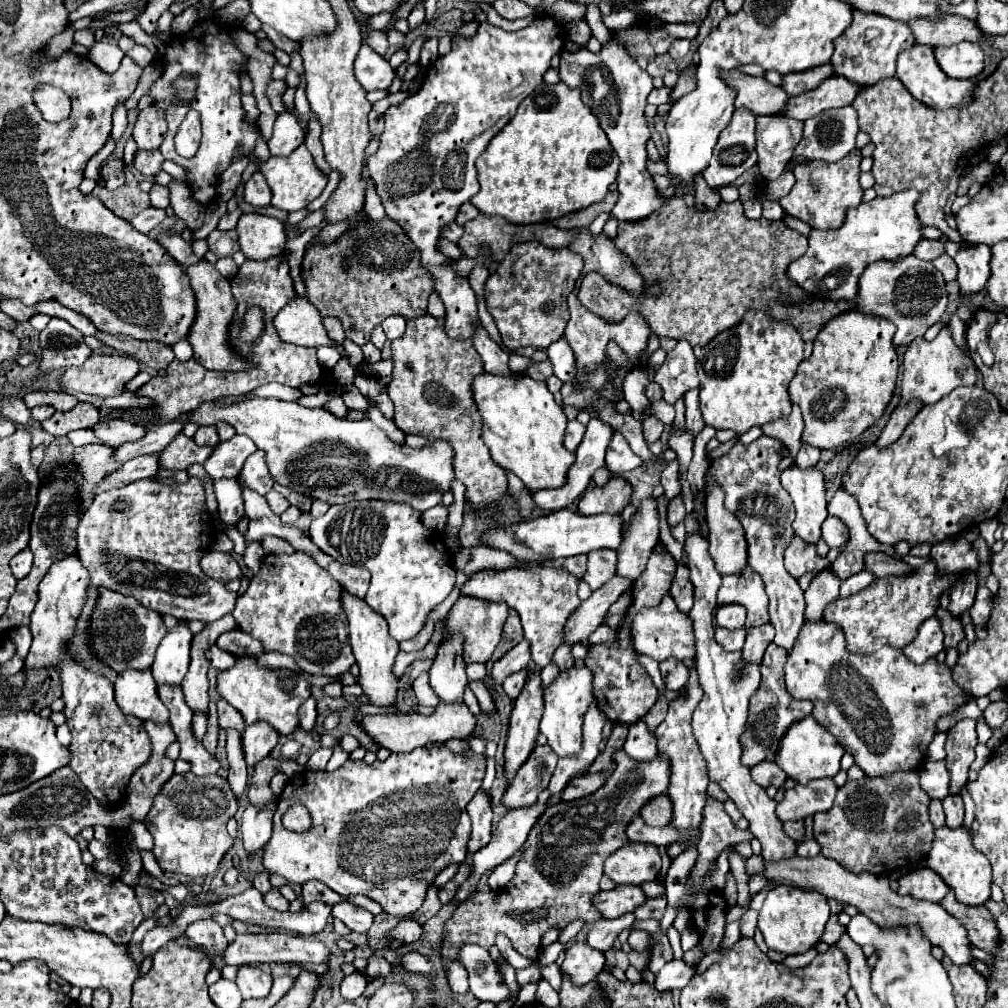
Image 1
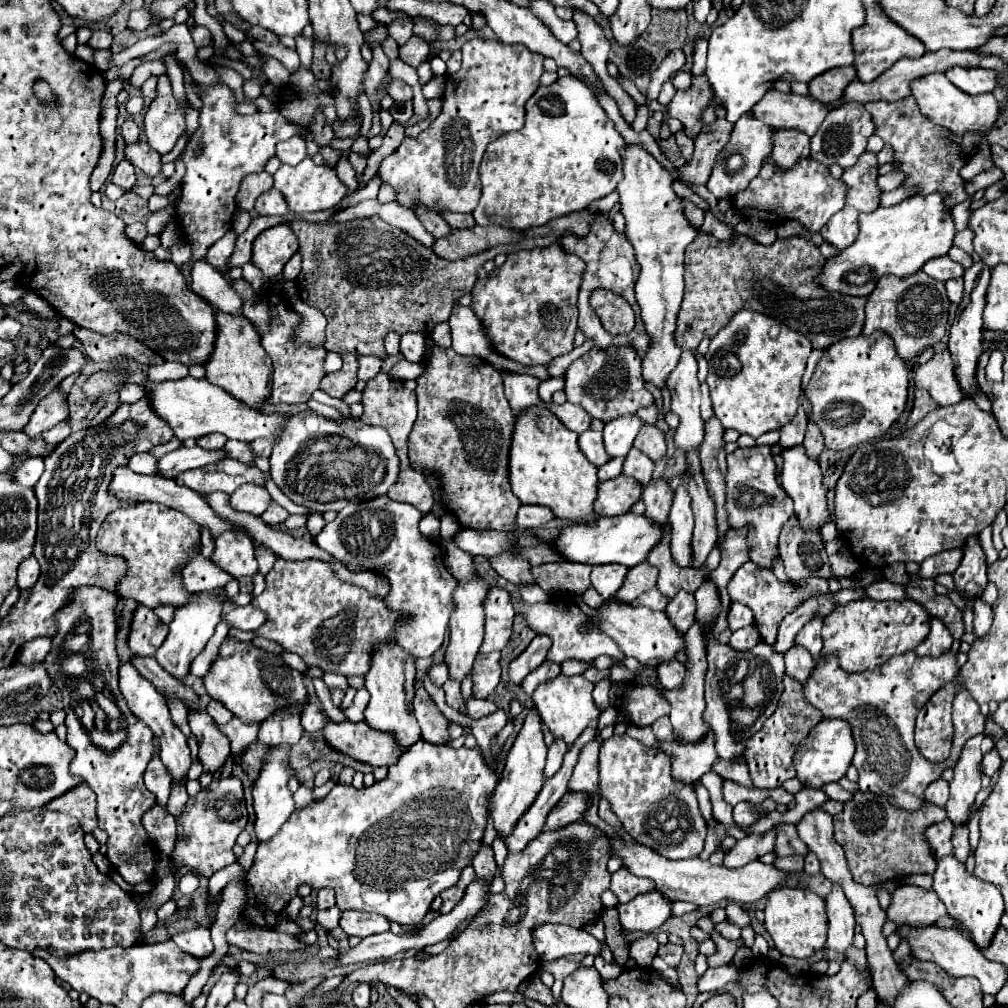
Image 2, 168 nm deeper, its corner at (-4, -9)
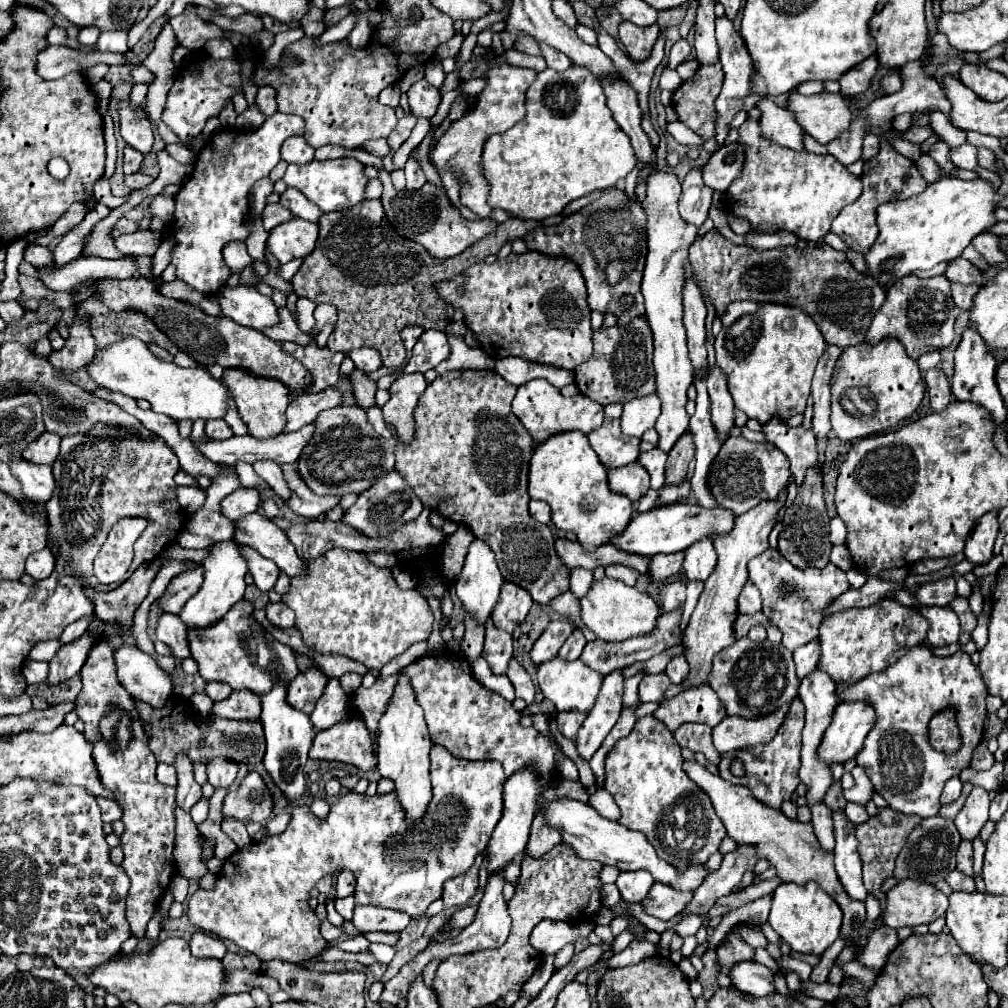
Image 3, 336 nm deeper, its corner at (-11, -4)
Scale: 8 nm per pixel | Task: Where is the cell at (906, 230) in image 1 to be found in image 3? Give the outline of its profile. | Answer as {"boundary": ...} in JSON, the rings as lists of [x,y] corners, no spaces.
{"boundary":[[[941,179],[919,195],[883,203],[877,211],[879,237],[865,255],[869,275],[887,283],[919,269],[931,269],[941,261],[957,259],[973,237],[989,231],[997,223],[995,209],[1001,199],[1003,197],[985,179]]]}

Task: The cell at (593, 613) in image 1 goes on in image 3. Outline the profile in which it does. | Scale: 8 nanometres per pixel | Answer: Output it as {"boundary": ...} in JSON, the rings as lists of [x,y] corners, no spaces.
{"boundary":[[[683,551],[671,555],[651,557],[651,581],[665,581],[671,575],[677,575],[683,565]]]}

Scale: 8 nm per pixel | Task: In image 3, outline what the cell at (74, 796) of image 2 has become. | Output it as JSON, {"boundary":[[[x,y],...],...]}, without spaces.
{"boundary":[[[97,799],[97,801],[99,801],[99,807],[101,807],[105,823],[113,823],[113,821],[121,819],[123,811],[121,811],[121,807],[119,807],[117,801],[113,801],[113,799]]]}

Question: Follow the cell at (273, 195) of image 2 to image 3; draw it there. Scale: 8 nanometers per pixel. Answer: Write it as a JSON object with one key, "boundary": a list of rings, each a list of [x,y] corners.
{"boundary":[[[287,187],[287,191],[281,195],[281,205],[291,209],[295,217],[301,217],[305,221],[319,221],[319,217],[323,215],[323,211],[319,211],[315,203],[311,203],[299,189],[293,187]]]}

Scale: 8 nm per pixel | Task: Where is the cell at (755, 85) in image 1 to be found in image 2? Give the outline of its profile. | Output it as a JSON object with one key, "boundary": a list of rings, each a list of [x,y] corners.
{"boundary":[[[768,90],[764,98],[750,110],[750,114],[774,130],[796,128],[812,136],[828,110],[824,110],[824,104],[816,102],[812,96]]]}

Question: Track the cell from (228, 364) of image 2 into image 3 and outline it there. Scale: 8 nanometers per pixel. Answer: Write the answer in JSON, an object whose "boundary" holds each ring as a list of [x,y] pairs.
{"boundary":[[[225,369],[223,375],[223,383],[229,387],[229,391],[235,397],[237,409],[239,409],[239,417],[245,421],[249,435],[255,439],[271,439],[283,433],[287,417],[285,417],[285,409],[289,405],[289,391],[283,383],[275,381],[275,379],[263,379],[263,377],[255,377],[243,369]]]}

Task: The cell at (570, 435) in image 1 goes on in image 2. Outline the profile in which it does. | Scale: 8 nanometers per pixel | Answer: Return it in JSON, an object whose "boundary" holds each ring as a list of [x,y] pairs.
{"boundary":[[[594,430],[582,432],[578,436],[578,448],[594,466],[602,466],[604,462],[610,460],[604,450],[604,444],[602,444],[602,432],[594,432]]]}

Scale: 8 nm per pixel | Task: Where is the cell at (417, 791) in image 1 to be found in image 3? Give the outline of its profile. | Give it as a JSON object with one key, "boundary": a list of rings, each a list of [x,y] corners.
{"boundary":[[[435,745],[431,749],[433,801],[421,825],[415,829],[405,827],[403,809],[399,809],[393,793],[365,797],[349,791],[339,795],[325,821],[317,819],[307,805],[299,805],[293,809],[293,819],[281,835],[267,835],[263,841],[251,843],[241,853],[237,849],[223,861],[213,889],[197,889],[195,895],[191,895],[187,911],[189,921],[205,933],[233,941],[241,949],[257,955],[261,961],[281,959],[303,965],[327,947],[327,941],[319,931],[321,921],[307,903],[309,891],[327,873],[339,873],[343,869],[357,875],[357,905],[379,905],[409,913],[411,917],[421,917],[425,909],[441,897],[443,883],[449,877],[465,873],[473,865],[477,853],[485,851],[503,811],[505,779],[505,771],[499,761],[465,761]]]}

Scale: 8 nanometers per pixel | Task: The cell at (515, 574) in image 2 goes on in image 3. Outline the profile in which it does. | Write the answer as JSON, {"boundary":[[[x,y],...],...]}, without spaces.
{"boundary":[[[449,371],[427,385],[413,411],[415,437],[411,443],[397,443],[395,469],[409,481],[421,503],[445,519],[471,527],[473,535],[485,539],[495,553],[497,565],[505,577],[531,593],[539,605],[549,605],[557,595],[569,591],[569,567],[555,551],[555,537],[549,525],[537,523],[527,509],[527,473],[533,455],[533,441],[527,429],[511,413],[511,401],[517,387],[507,383],[495,371]]]}

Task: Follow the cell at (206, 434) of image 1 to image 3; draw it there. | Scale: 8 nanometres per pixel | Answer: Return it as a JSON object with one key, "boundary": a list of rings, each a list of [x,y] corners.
{"boundary":[[[223,419],[207,421],[207,425],[205,425],[205,433],[207,433],[211,439],[217,439],[217,441],[221,441],[221,439],[229,439],[229,437],[233,435],[231,427],[229,427]]]}

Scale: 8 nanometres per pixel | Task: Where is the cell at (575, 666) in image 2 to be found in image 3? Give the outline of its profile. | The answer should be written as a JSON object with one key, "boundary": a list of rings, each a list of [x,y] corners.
{"boundary":[[[675,609],[675,613],[663,613],[659,619],[657,619],[657,625],[653,629],[653,633],[647,633],[647,635],[641,635],[641,637],[631,637],[627,641],[615,641],[615,643],[609,643],[609,641],[591,641],[585,645],[583,649],[583,655],[581,655],[581,661],[585,665],[589,665],[591,669],[595,669],[597,673],[601,675],[607,675],[615,669],[623,669],[623,667],[629,667],[633,665],[635,661],[647,661],[651,659],[653,655],[681,643],[681,631],[679,631],[679,617],[681,617],[681,609]]]}

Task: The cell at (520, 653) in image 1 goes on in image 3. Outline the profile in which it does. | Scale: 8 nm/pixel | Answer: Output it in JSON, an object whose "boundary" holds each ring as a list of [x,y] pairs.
{"boundary":[[[557,619],[547,625],[543,635],[537,639],[537,643],[531,649],[531,659],[535,665],[541,665],[543,661],[549,661],[555,657],[563,645],[563,641],[573,633],[573,625],[569,621]]]}

